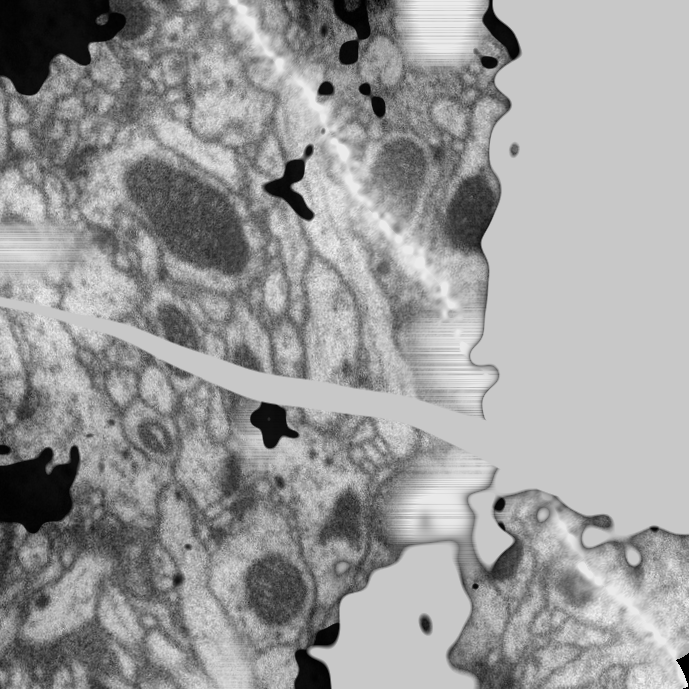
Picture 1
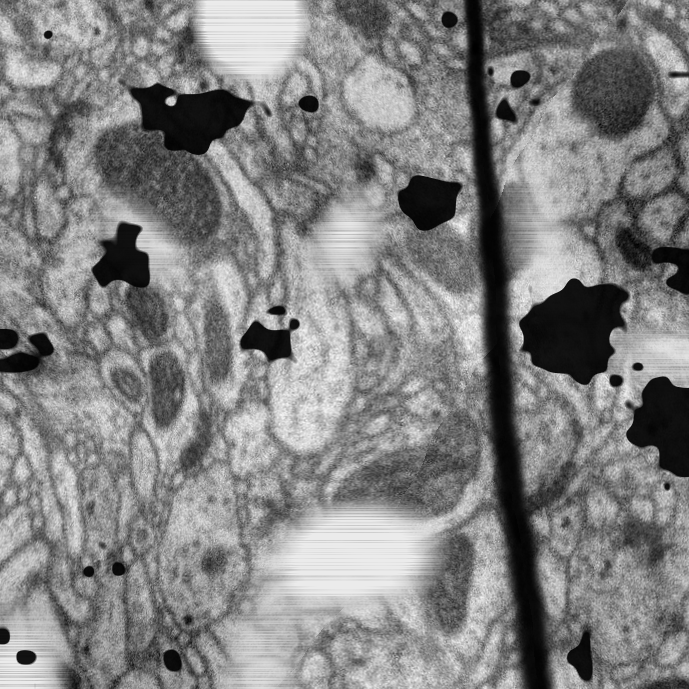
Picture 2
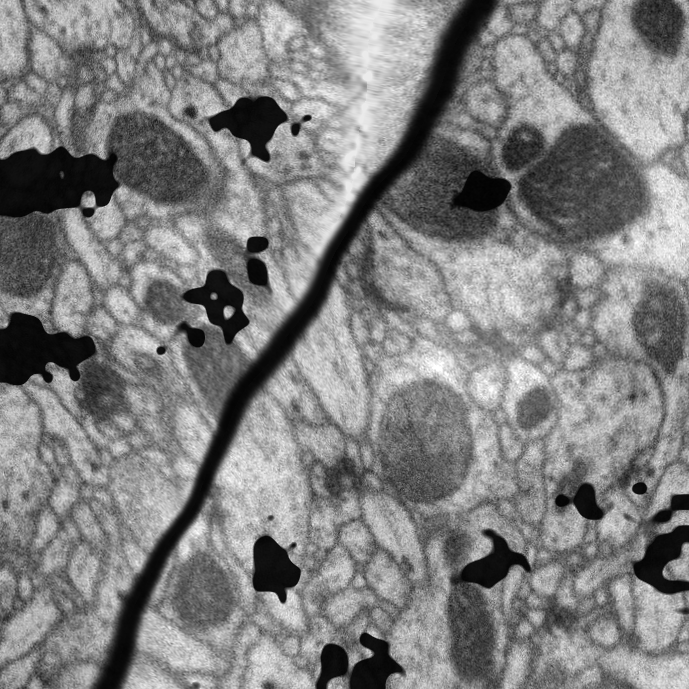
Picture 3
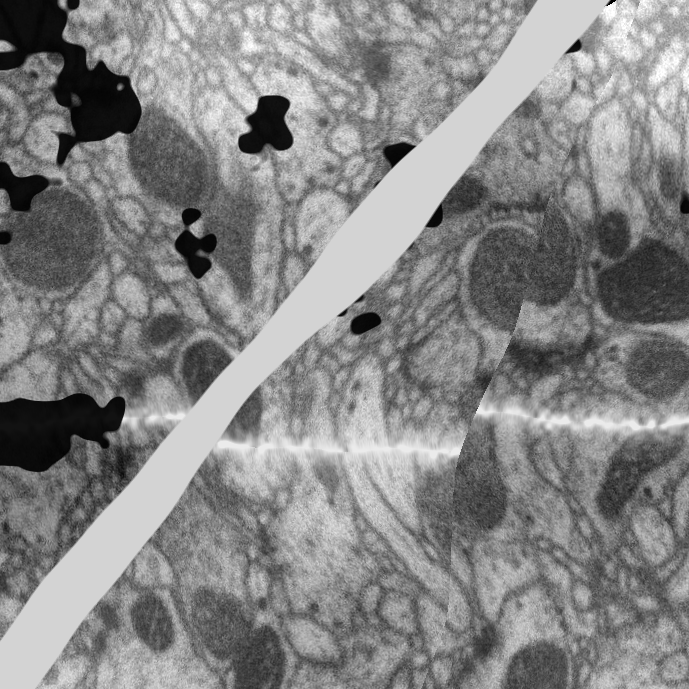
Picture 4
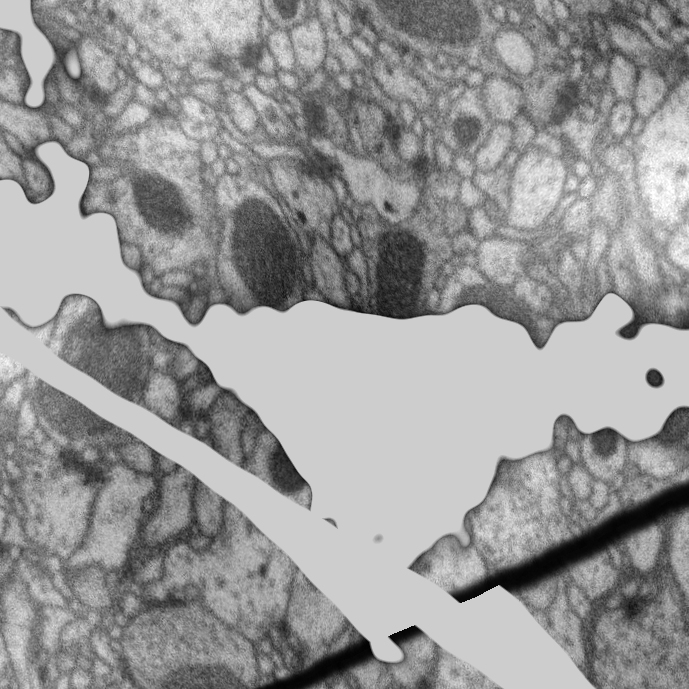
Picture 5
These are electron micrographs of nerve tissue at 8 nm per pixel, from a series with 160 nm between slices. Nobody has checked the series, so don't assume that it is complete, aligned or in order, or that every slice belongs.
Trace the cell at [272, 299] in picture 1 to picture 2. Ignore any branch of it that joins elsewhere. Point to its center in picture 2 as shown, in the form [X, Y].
[254, 207]

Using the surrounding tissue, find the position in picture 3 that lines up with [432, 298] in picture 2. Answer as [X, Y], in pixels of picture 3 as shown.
[408, 230]

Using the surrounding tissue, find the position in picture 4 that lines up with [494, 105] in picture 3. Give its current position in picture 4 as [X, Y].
[587, 190]

